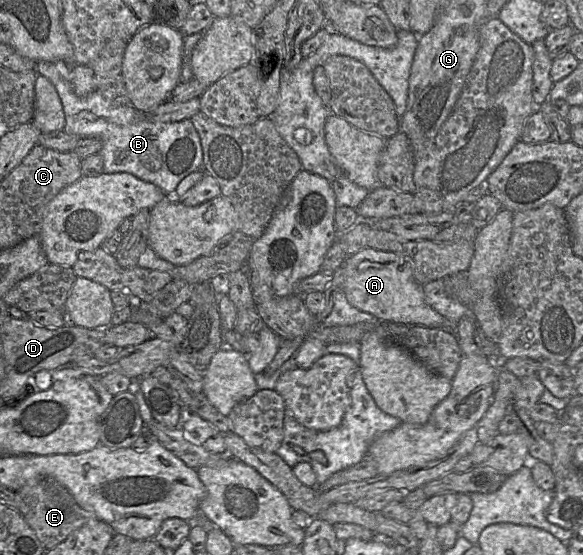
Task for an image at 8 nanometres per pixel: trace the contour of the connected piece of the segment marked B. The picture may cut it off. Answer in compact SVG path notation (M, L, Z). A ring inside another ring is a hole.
M65 61L36 62L38 75L44 76L55 87L64 110L66 124L63 131L80 138L99 139L102 143L100 155L104 161L104 173L129 173L137 178L158 186L168 196L173 197L179 183L189 174L203 169L203 149L200 136L190 119L178 122L156 122L133 105L119 105L95 90L86 97L77 96L70 82L72 65Z

